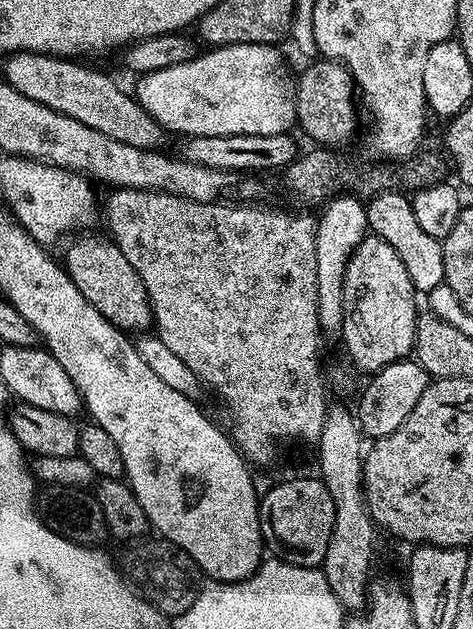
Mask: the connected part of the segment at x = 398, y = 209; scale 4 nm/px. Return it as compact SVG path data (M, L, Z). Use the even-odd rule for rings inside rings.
M393 189L380 190L367 200L366 210L368 212L368 229L369 232L378 237L382 237L382 241L386 241L394 249L394 253L398 253L398 257L402 257L402 265L406 265L406 273L410 273L410 281L416 286L417 292L431 293L437 287L444 283L444 245L441 240L430 237L430 233L425 233L422 225L418 225L417 219L414 218L414 209L412 208L412 200L406 194L400 191L392 191Z

